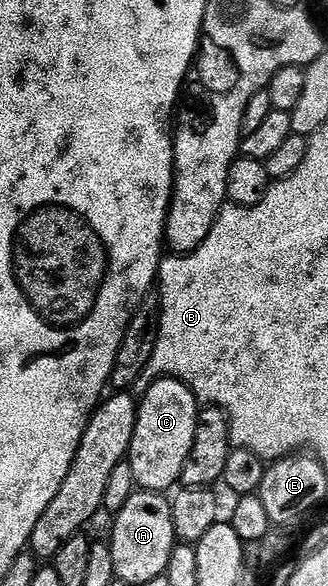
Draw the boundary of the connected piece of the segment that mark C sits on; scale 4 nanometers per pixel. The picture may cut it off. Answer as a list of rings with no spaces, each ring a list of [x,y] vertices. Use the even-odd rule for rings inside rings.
[[[168,377],[157,380],[142,392],[138,408],[139,416],[129,452],[132,477],[144,491],[170,492],[170,487],[180,482],[182,471],[191,458],[201,404],[186,383]]]

